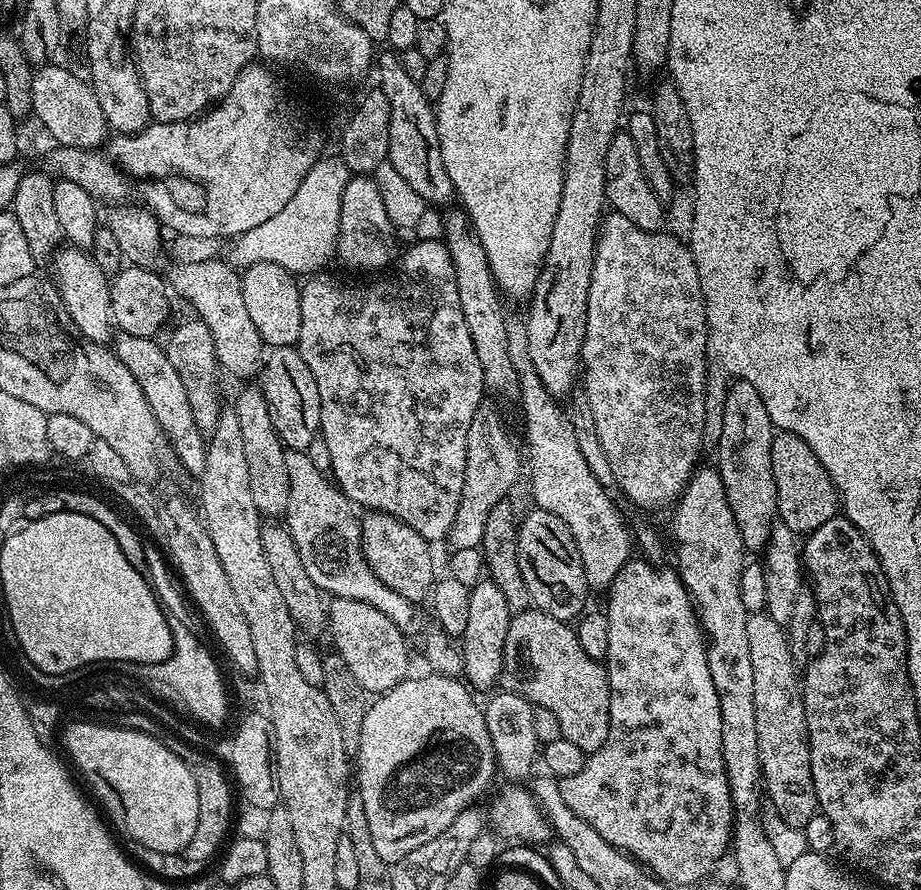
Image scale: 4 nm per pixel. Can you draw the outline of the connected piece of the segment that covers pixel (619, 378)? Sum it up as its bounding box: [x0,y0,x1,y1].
[580,211,708,508]

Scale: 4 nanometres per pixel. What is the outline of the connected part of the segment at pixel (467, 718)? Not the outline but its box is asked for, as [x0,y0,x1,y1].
[358,675,498,866]

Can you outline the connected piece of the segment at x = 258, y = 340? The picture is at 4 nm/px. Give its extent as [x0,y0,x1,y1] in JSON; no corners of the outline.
[166,258,266,377]

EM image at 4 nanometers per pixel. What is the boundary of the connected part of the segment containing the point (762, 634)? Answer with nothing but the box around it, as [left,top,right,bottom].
[746,611,818,828]

